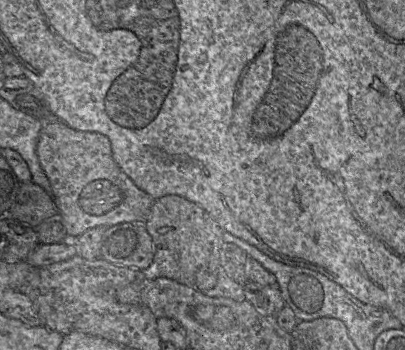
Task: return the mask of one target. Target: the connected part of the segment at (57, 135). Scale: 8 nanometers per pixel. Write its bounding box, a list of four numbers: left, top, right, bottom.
[36,117,155,241]

